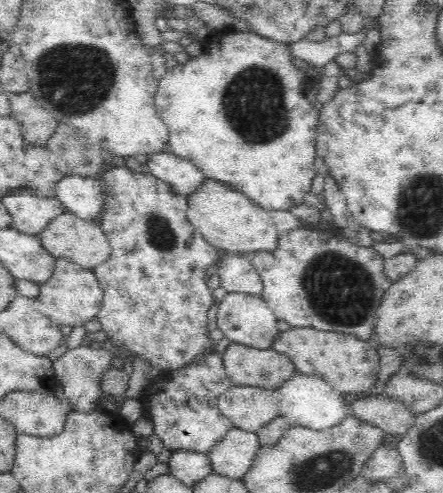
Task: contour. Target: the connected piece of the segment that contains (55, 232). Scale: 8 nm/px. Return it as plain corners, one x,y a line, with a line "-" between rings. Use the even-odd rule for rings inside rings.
65,212
52,219
43,231
37,234
42,246
56,258
67,258
82,268
91,270
91,267
103,263
111,255
111,247
105,232
101,229
98,220
81,219
78,215

